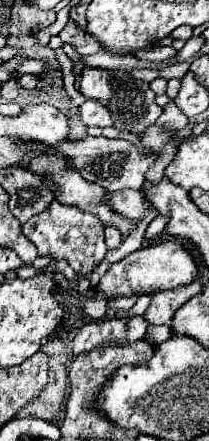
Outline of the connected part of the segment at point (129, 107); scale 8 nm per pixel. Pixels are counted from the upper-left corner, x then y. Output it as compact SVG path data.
M86 66L84 76L80 80L80 92L86 98L98 100L102 106L106 106L110 110L110 114L116 116L116 122L112 126L120 132L132 132L136 136L142 136L146 132L146 128L152 126L156 122L156 118L162 114L162 108L156 106L156 102L154 102L156 94L150 90L150 84L144 80L134 80L124 70L122 70L122 76L118 76L116 72Z

